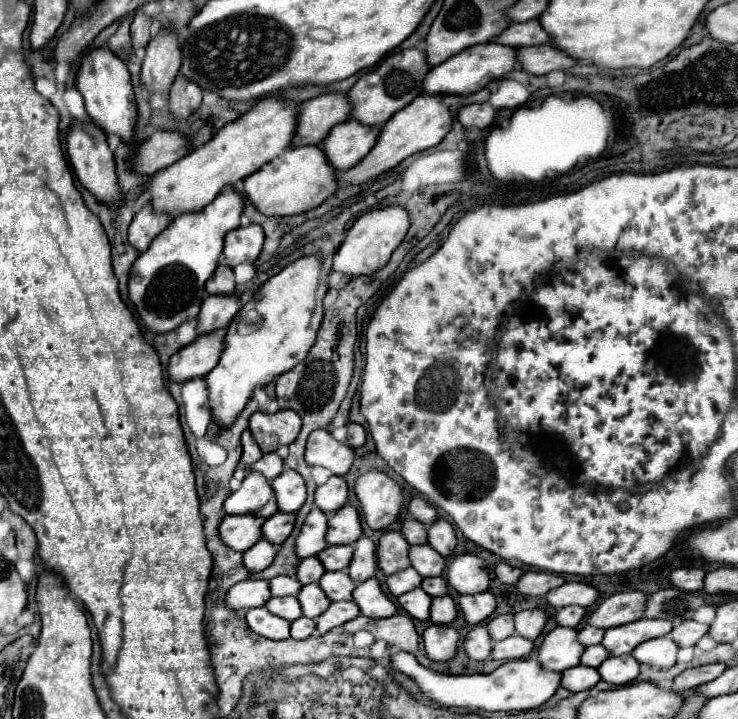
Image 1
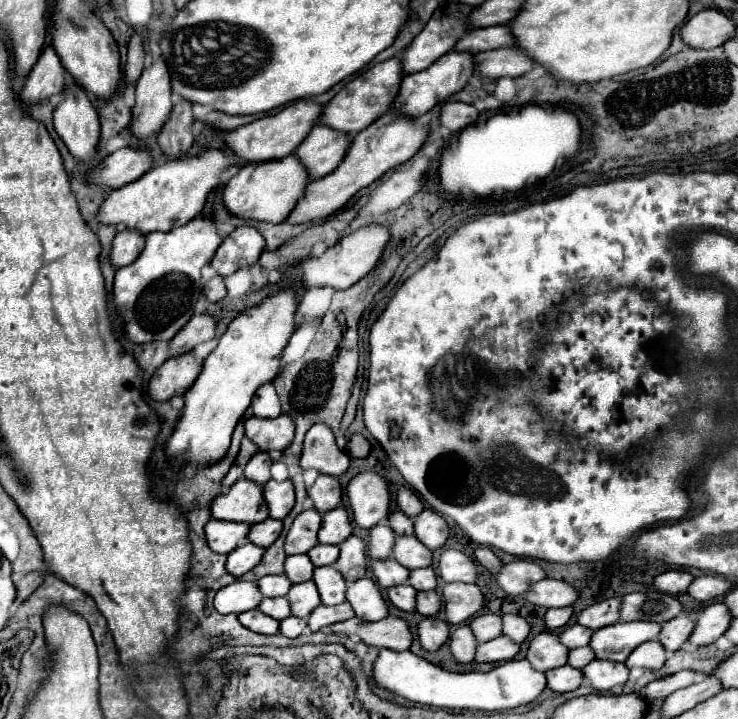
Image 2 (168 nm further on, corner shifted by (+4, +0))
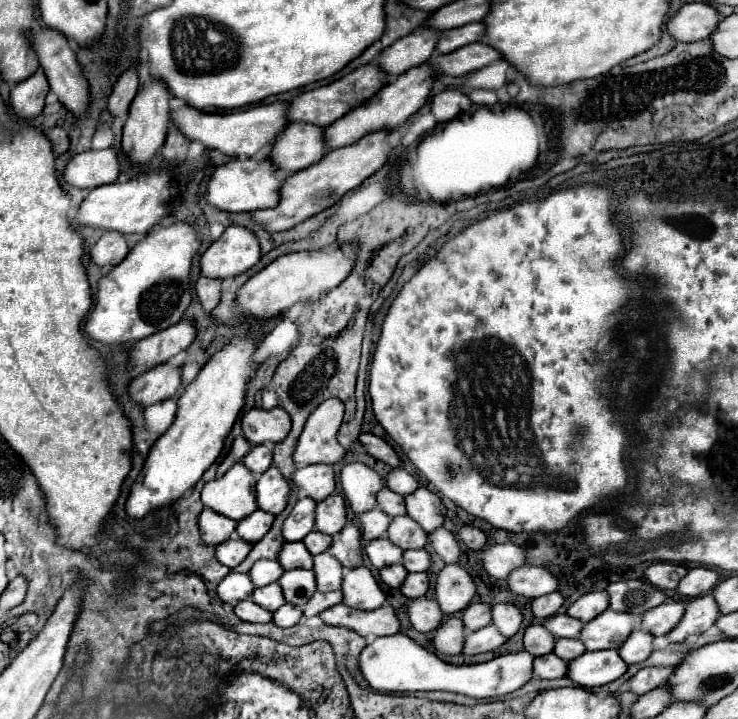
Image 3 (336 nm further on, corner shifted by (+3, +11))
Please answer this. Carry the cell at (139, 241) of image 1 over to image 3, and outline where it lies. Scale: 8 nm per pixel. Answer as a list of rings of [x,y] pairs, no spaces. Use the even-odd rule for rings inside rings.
[[[106,232],[92,248],[90,248],[90,260],[100,268],[112,268],[116,266],[126,254],[130,252],[130,246],[126,244],[124,236],[118,236],[118,232]]]

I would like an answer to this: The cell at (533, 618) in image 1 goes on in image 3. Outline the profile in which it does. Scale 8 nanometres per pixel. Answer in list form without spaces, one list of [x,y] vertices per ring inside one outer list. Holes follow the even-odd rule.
[[[494,604],[492,606],[492,624],[498,628],[498,632],[506,638],[514,636],[520,628],[522,614],[514,604]]]

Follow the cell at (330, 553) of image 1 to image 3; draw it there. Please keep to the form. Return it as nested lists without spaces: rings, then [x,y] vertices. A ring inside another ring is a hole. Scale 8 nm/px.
[[[312,530],[308,536],[304,536],[302,542],[304,542],[304,546],[306,546],[312,554],[322,554],[322,552],[326,552],[326,550],[330,548],[332,536],[322,534],[322,532],[318,532],[318,530]]]

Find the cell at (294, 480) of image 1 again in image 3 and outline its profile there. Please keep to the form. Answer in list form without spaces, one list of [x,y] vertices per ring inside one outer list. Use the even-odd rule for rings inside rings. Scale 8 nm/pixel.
[[[270,466],[256,484],[256,502],[258,508],[278,516],[286,508],[286,498],[290,494],[290,484],[278,472],[278,468]]]

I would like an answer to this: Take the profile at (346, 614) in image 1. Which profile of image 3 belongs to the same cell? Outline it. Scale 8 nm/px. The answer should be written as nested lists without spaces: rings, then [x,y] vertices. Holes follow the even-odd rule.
[[[336,590],[336,592],[314,592],[312,598],[308,600],[308,604],[304,606],[304,616],[310,618],[310,616],[316,616],[320,614],[322,610],[334,606],[334,604],[340,604],[342,600],[342,592]]]

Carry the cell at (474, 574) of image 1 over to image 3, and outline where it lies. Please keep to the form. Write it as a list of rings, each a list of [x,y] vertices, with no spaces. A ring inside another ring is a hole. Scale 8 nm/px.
[[[436,528],[434,532],[428,534],[428,542],[432,544],[432,548],[436,550],[436,554],[446,562],[446,564],[454,564],[460,558],[460,546],[458,540],[452,532],[448,532],[446,528]]]

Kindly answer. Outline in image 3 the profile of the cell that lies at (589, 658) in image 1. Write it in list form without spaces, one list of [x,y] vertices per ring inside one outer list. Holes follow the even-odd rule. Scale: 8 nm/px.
[[[558,638],[556,644],[554,644],[554,654],[560,656],[562,660],[574,660],[576,656],[580,656],[584,652],[584,644],[580,640],[574,640],[574,638]]]

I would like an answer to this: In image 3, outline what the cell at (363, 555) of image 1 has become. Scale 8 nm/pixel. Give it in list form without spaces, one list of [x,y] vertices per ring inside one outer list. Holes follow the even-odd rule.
[[[346,524],[336,536],[328,552],[344,566],[356,568],[362,564],[362,544],[360,544],[360,530],[354,524]]]

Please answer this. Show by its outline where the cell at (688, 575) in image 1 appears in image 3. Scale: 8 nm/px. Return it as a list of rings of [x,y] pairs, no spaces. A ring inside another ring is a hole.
[[[654,562],[644,570],[644,578],[648,578],[650,584],[654,584],[660,590],[666,588],[676,588],[682,576],[686,576],[686,568],[682,564],[672,564],[672,562]]]

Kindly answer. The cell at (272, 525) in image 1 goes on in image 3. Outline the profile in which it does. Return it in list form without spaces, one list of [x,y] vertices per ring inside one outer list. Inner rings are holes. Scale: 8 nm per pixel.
[[[256,510],[256,512],[252,512],[250,516],[246,516],[246,518],[242,518],[238,522],[238,526],[236,526],[238,538],[242,538],[242,540],[246,540],[250,544],[256,544],[270,530],[272,522],[274,522],[274,516]]]

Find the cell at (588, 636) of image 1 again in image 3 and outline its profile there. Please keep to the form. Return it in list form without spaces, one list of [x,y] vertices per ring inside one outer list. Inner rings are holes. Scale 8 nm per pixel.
[[[554,614],[544,622],[544,628],[552,632],[556,638],[576,638],[582,626],[584,624],[580,620],[574,620],[566,614]]]

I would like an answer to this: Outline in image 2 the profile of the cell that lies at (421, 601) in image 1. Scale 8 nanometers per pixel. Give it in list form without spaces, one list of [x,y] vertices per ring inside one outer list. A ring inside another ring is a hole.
[[[401,585],[389,589],[389,601],[407,613],[415,613],[415,601],[417,601],[417,591],[411,585]]]

